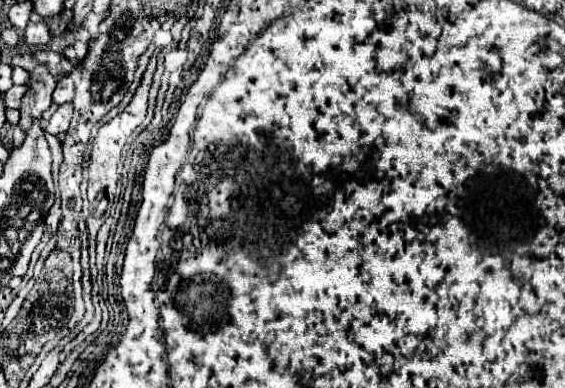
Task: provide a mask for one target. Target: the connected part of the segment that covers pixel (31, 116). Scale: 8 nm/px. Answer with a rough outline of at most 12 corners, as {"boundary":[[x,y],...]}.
{"boundary":[[45,67],[31,71],[19,127],[27,131],[51,105],[57,85]]}

